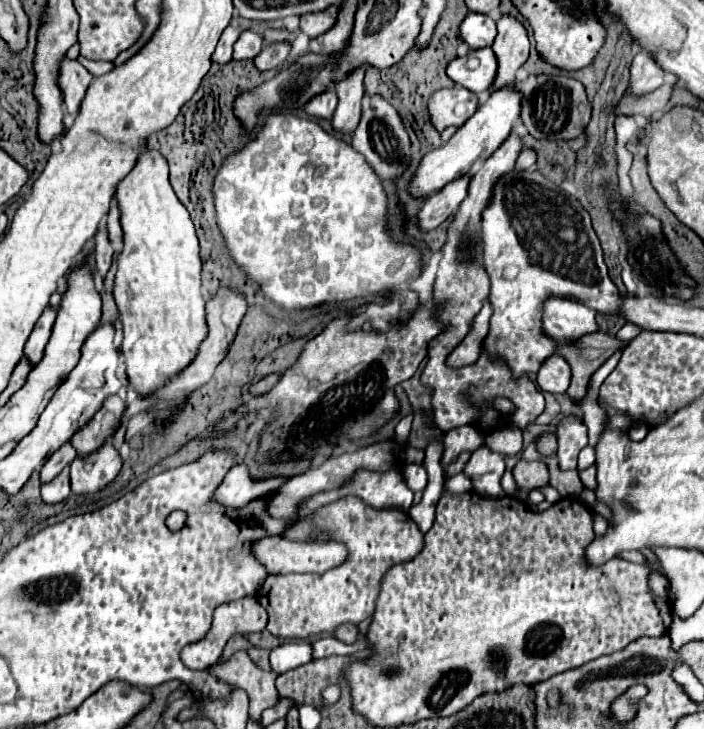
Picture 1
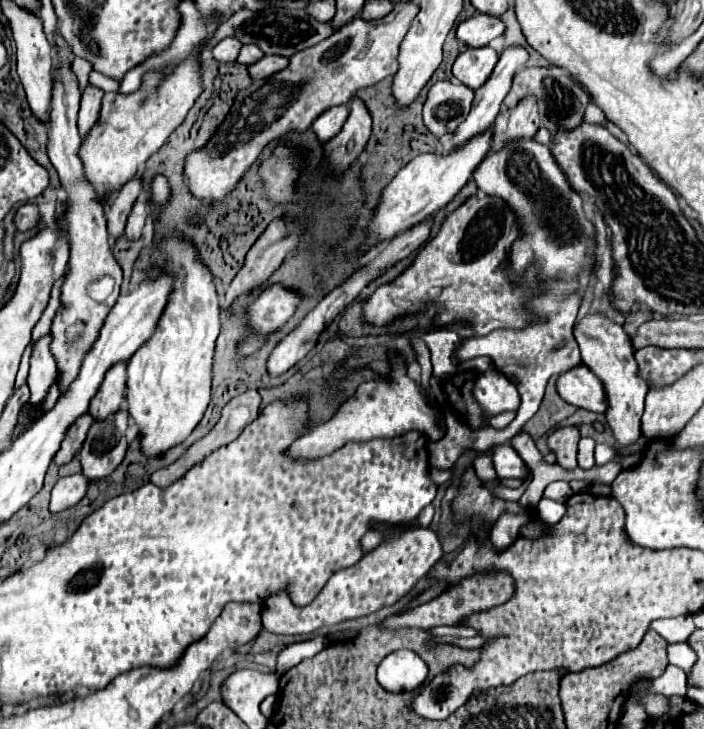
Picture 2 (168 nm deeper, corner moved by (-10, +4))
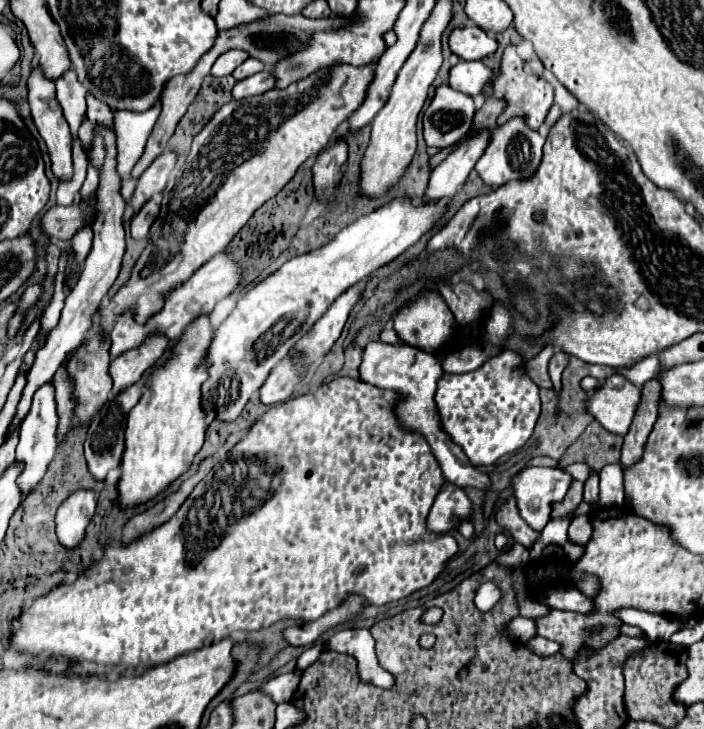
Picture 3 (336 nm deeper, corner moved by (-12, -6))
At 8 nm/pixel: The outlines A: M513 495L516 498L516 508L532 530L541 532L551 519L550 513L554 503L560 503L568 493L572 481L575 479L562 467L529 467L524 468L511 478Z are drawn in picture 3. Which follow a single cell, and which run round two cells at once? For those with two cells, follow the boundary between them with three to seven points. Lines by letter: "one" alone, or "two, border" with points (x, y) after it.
A: one

